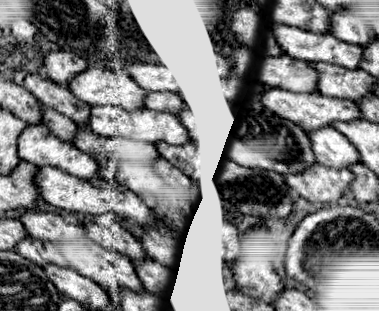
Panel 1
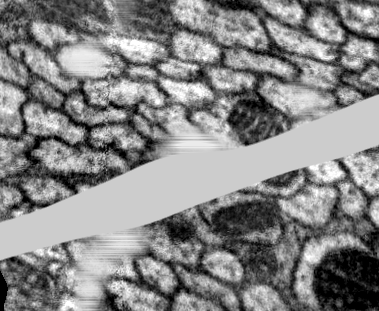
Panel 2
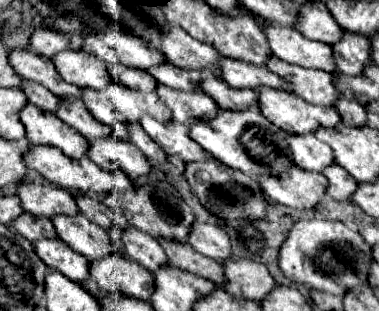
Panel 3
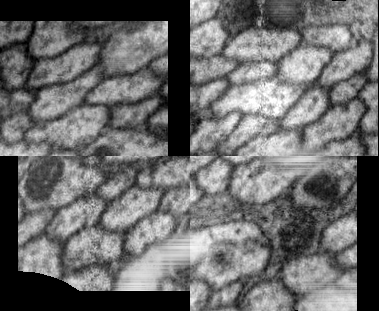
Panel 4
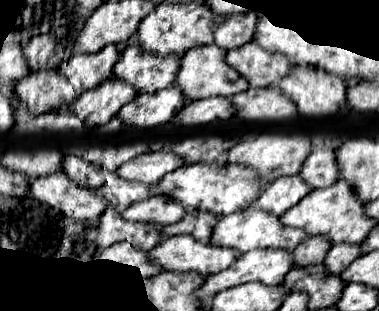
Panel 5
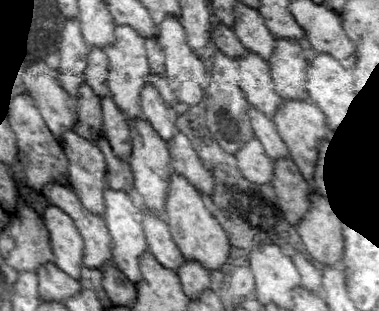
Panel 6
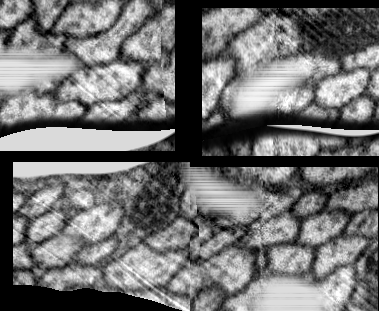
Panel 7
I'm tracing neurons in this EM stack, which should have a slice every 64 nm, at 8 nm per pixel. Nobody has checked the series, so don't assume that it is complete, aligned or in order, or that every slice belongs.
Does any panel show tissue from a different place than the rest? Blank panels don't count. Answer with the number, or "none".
none

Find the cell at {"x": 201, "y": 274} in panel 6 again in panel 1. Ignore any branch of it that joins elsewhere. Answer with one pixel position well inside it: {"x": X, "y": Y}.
{"x": 367, "y": 188}

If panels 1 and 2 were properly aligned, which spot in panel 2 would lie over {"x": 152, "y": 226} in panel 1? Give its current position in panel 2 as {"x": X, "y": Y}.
{"x": 163, "y": 234}

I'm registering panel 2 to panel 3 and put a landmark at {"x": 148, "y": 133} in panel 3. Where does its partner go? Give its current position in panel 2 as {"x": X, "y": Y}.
{"x": 139, "y": 110}

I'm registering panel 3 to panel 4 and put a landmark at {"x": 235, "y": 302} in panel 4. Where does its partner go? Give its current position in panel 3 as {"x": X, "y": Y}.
{"x": 310, "y": 303}

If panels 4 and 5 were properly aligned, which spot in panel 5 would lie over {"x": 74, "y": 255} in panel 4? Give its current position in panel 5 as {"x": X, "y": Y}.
{"x": 175, "y": 63}

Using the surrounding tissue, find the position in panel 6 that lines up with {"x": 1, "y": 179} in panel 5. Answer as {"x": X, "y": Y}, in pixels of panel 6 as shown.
{"x": 72, "y": 0}

